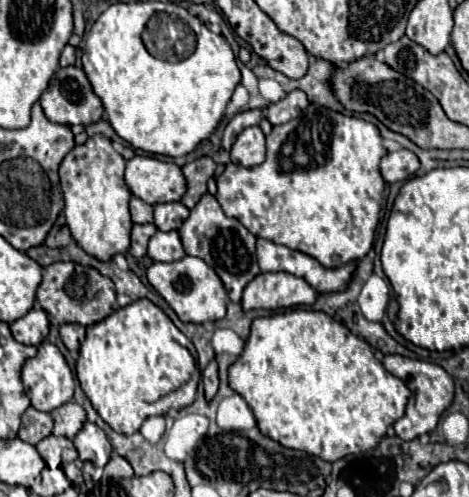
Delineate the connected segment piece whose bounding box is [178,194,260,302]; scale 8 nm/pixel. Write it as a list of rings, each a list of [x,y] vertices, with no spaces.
[[[210,194],[202,196],[202,200],[190,210],[190,216],[182,222],[180,230],[180,240],[184,244],[184,250],[188,256],[196,256],[200,260],[204,260],[206,264],[210,264],[220,280],[224,282],[228,296],[232,302],[240,302],[242,292],[246,288],[246,284],[260,274],[260,268],[256,264],[256,238],[246,230],[246,226],[242,222],[238,222],[236,218],[228,218],[222,210],[222,206],[218,204],[218,200]]]

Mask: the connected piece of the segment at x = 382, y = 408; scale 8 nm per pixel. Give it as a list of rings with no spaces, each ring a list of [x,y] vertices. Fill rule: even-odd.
[[[288,310],[288,312],[274,314],[274,316],[254,318],[252,326],[250,326],[250,336],[244,344],[244,352],[230,366],[228,380],[230,380],[230,388],[236,390],[246,400],[246,404],[252,408],[262,434],[274,438],[276,442],[280,442],[286,448],[310,452],[310,454],[314,454],[314,456],[318,456],[326,462],[336,462],[336,460],[344,458],[346,454],[358,454],[358,452],[366,452],[366,450],[374,448],[378,444],[378,440],[386,434],[388,426],[392,426],[398,418],[404,416],[404,408],[406,408],[406,402],[408,402],[408,396],[410,396],[408,386],[400,378],[386,372],[386,368],[382,366],[380,360],[376,360],[376,356],[374,356],[374,352],[372,352],[372,348],[366,340],[360,340],[358,336],[354,336],[344,324],[340,324],[332,316],[328,316],[324,312],[314,312],[314,310]]]

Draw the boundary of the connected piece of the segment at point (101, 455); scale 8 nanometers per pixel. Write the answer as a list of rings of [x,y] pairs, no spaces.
[[[88,420],[76,434],[74,446],[80,454],[80,460],[88,460],[96,466],[104,466],[112,454],[112,446],[110,446],[110,440],[104,434],[104,430]]]

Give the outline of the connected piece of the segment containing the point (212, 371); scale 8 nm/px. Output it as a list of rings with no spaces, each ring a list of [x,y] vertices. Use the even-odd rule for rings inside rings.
[[[210,360],[206,370],[202,372],[202,382],[204,382],[204,392],[206,392],[206,398],[212,400],[212,396],[216,394],[218,390],[218,364],[216,360]]]

